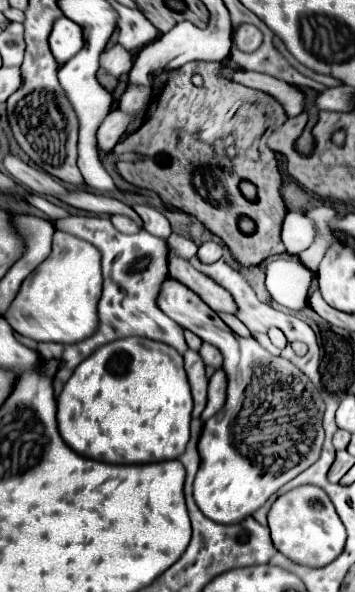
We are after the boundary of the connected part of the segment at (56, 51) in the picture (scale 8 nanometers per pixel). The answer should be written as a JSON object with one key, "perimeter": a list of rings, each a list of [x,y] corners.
{"perimeter":[[[66,16],[54,22],[54,30],[50,34],[50,48],[58,66],[66,64],[74,54],[78,54],[78,50],[82,50],[83,46],[82,28],[76,26],[76,22],[68,20]]]}

